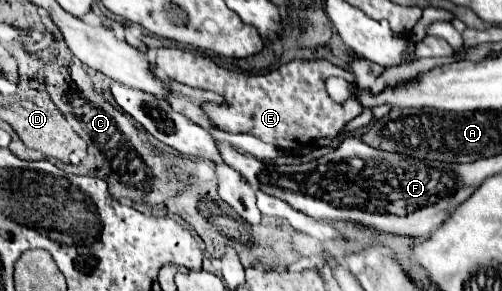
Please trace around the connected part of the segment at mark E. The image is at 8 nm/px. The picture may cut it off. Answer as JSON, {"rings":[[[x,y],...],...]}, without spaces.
{"rings":[[[160,47],[156,51],[156,65],[166,77],[174,81],[220,93],[228,105],[208,105],[204,111],[222,131],[248,133],[284,151],[298,149],[298,145],[302,147],[318,139],[334,141],[336,137],[340,137],[344,127],[362,113],[362,105],[354,97],[344,103],[336,103],[332,101],[332,97],[328,97],[324,89],[324,81],[328,77],[344,75],[348,77],[348,81],[356,81],[356,77],[350,71],[340,69],[324,59],[294,59],[282,65],[282,73],[280,69],[276,69],[266,75],[250,75],[242,71],[224,69],[198,51]]]}

